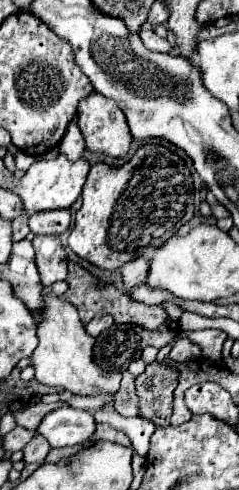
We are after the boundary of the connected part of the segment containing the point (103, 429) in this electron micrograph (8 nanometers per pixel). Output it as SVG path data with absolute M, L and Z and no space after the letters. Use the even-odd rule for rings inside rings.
M107 423L97 425L95 435L93 435L93 439L91 439L91 441L117 441L117 443L121 443L121 445L131 447L131 441L125 437L125 433L121 433L121 431L117 431L117 429L113 429L113 427L111 427L111 425L107 425Z

